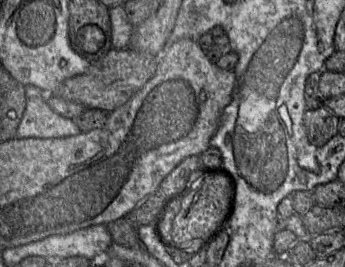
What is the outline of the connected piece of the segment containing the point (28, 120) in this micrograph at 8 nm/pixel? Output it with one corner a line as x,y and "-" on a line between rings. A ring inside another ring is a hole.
32,85
25,86
25,90
27,105
16,138
62,138
81,133
73,119
51,109
45,92

